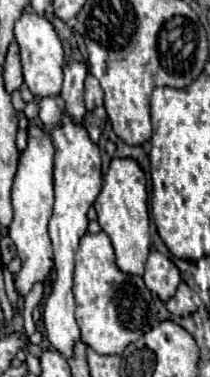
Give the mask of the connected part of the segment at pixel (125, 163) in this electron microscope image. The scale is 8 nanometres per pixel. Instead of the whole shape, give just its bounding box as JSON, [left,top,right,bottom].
[95,158,151,274]

